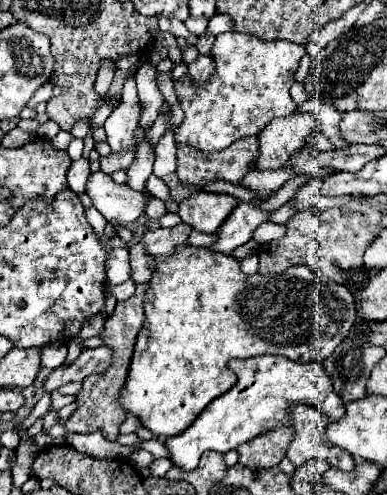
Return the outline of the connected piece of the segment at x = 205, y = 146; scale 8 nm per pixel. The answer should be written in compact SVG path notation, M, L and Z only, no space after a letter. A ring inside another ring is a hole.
M235 31L217 35L213 43L213 61L217 65L213 77L201 87L193 87L189 77L175 83L185 111L185 119L175 131L177 145L187 143L201 151L221 151L241 137L259 135L271 119L295 113L297 105L289 97L289 87L295 83L293 75L303 55L305 45L285 39L261 41Z

